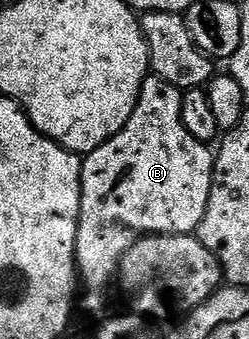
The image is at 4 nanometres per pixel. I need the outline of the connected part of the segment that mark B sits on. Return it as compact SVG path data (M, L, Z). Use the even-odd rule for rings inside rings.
M148 75L143 81L141 95L129 123L113 139L82 158L81 207L75 244L75 264L87 294L82 294L81 305L91 313L99 313L107 305L107 284L116 280L123 257L141 237L152 235L191 235L205 219L205 207L209 203L209 191L213 183L215 153L204 142L193 139L181 123L183 93L165 83L165 79Z

